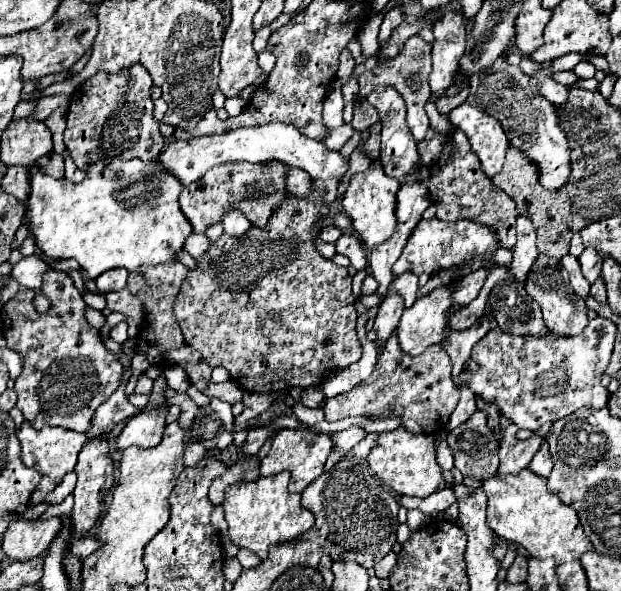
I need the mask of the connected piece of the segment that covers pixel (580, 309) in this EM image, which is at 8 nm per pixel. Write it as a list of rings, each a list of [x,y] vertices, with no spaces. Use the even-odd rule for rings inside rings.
[[[539,255],[527,275],[525,289],[541,305],[543,321],[545,321],[547,329],[555,335],[569,337],[569,335],[579,335],[581,329],[585,329],[587,305],[583,299],[577,299],[577,295],[573,295],[573,289],[565,281],[565,275],[567,275],[567,271],[561,267],[561,259],[555,259],[549,255]]]

